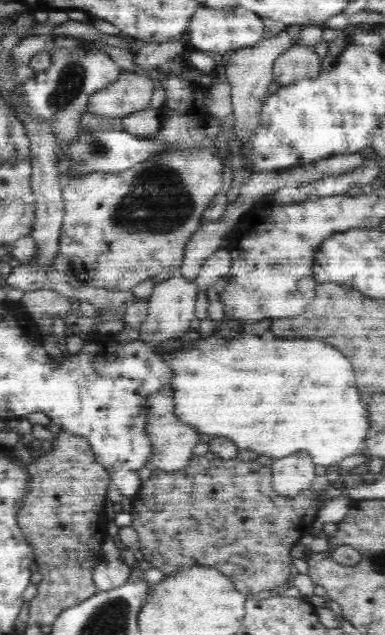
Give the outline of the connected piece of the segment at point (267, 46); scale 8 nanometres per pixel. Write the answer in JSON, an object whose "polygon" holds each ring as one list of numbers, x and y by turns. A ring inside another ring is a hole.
{"polygon":[[300,24,286,26,279,34,274,37,263,39,256,43,255,46,235,50,227,55,220,64,219,75,227,79,231,87,231,102,233,114,235,117,234,129,236,139,240,139,240,143,236,147,245,144,245,141,254,137,254,130,259,124,259,115,262,111,262,106,268,97,268,87,272,79,272,69,276,60,287,50,292,47,294,39,300,35,302,31]]}

